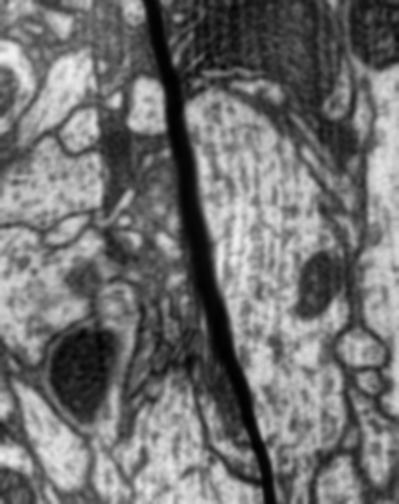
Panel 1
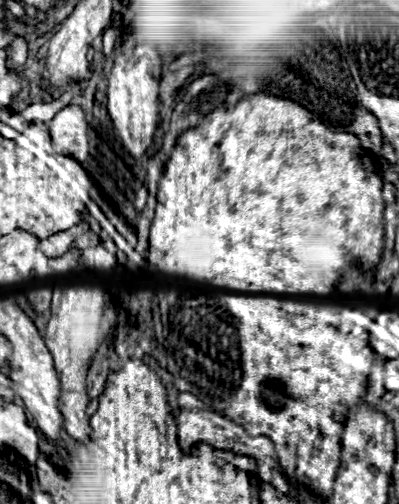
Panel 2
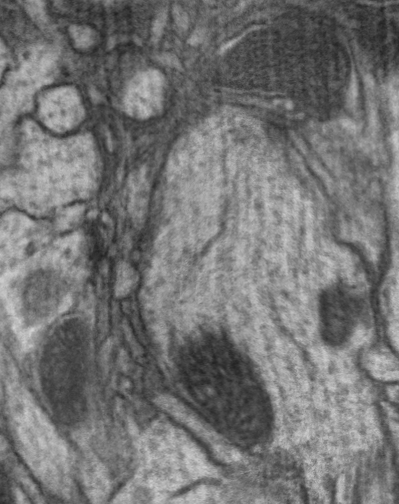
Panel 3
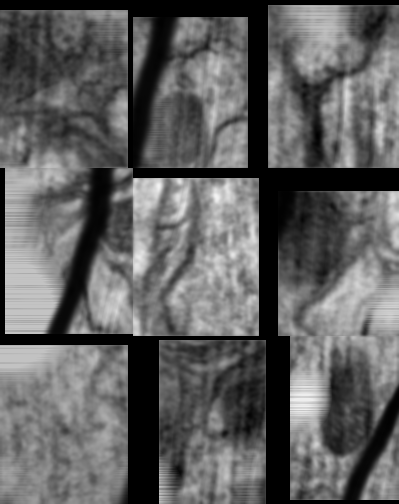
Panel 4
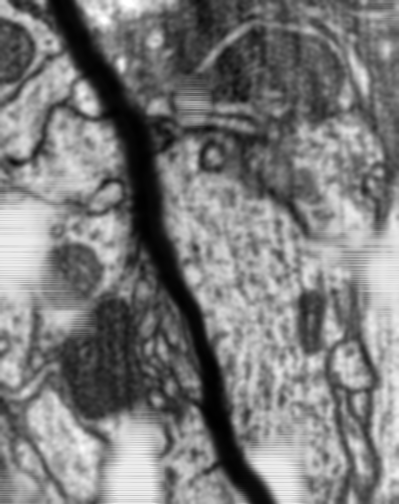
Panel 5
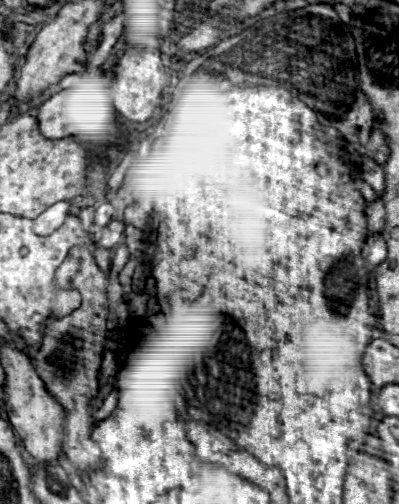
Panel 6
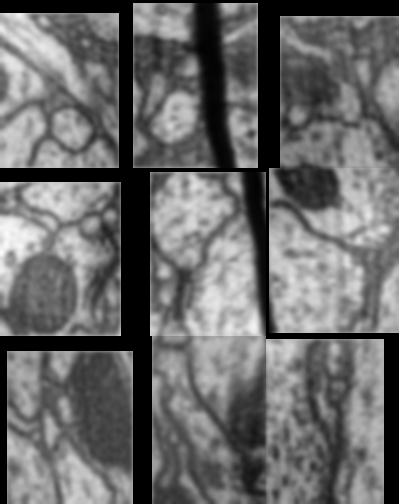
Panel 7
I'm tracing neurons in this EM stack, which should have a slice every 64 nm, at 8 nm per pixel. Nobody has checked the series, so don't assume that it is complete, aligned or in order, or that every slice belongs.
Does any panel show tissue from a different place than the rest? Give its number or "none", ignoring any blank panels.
none

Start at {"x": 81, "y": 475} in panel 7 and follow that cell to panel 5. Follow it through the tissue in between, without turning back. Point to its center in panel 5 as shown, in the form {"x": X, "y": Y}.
{"x": 75, "y": 456}

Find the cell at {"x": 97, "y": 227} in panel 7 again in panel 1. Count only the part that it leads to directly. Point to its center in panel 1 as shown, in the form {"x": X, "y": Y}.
{"x": 68, "y": 229}

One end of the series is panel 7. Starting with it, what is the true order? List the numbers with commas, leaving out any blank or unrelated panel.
7, 4, 5, 3, 1, 6, 2

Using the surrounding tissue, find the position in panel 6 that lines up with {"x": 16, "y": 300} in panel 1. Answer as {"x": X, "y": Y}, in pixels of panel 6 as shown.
{"x": 20, "y": 286}

